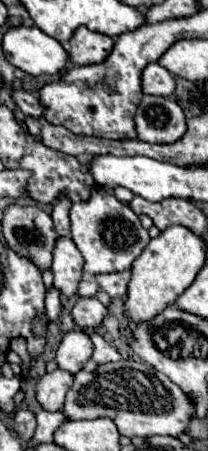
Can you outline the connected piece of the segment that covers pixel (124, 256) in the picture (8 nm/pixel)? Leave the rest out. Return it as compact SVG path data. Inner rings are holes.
M93 187L87 201L73 203L71 207L71 239L85 257L83 271L97 275L131 269L151 237L131 207L115 197L113 189Z

